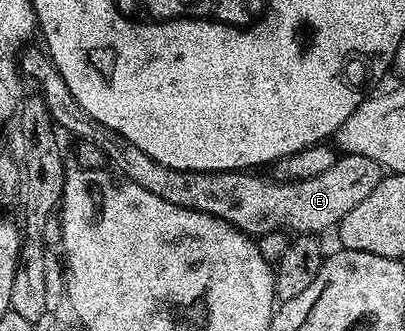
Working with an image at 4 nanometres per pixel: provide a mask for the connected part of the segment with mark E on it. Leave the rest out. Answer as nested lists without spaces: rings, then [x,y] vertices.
[[[25,48],[18,58],[18,64],[21,74],[29,82],[36,81],[40,88],[37,89],[38,96],[46,103],[57,126],[63,132],[65,129],[66,132],[73,133],[76,141],[102,147],[102,151],[106,151],[108,156],[109,166],[123,180],[138,183],[138,187],[146,187],[146,191],[166,199],[166,203],[174,203],[174,207],[186,207],[220,217],[253,239],[284,230],[296,235],[320,235],[323,234],[323,229],[335,230],[340,220],[357,203],[362,203],[362,199],[366,199],[366,195],[370,195],[374,187],[378,187],[382,176],[381,167],[374,163],[374,159],[366,159],[366,155],[353,153],[337,156],[330,171],[322,171],[322,175],[314,175],[314,179],[301,181],[277,181],[268,175],[255,177],[257,174],[252,171],[183,173],[150,159],[150,155],[146,155],[146,151],[142,151],[142,147],[138,147],[133,138],[123,137],[118,131],[98,123],[98,119],[89,115],[82,103],[78,103],[74,95],[70,95],[66,79],[62,79],[52,58],[43,48]]]

